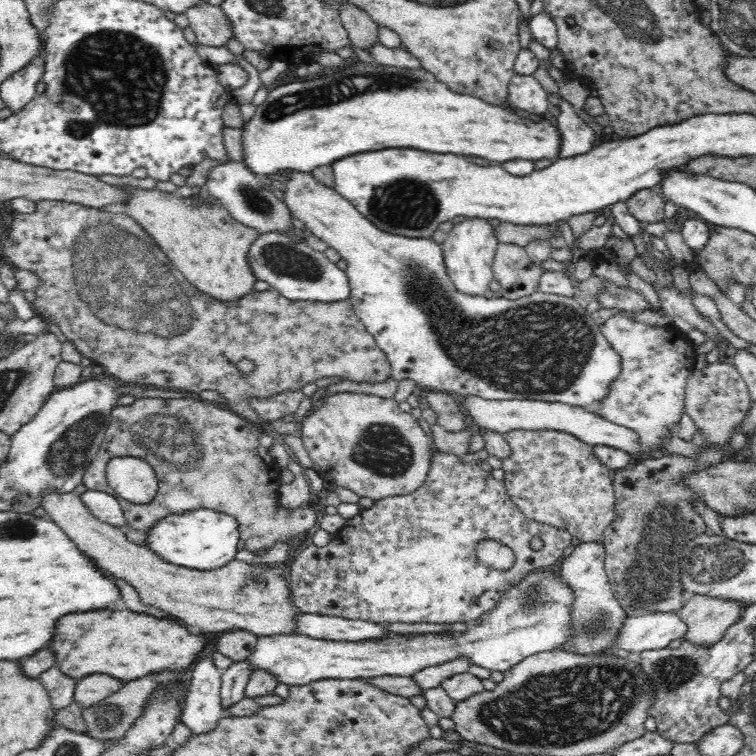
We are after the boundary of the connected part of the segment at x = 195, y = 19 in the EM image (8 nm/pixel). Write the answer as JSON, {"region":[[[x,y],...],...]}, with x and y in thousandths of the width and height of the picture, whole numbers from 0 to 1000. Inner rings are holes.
{"region":[[[267,1],[245,16],[250,36],[259,46],[265,60],[292,63],[299,62],[304,53],[311,52],[310,38],[303,21],[291,5]]]}

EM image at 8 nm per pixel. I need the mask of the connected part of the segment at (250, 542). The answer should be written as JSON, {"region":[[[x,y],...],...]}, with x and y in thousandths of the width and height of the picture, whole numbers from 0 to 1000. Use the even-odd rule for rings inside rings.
{"region":[[[251,522],[247,528],[214,528],[214,526],[197,526],[188,525],[181,528],[173,536],[153,536],[147,545],[148,553],[148,565],[139,574],[138,582],[135,583],[134,593],[130,594],[130,601],[126,603],[124,608],[116,615],[112,626],[110,627],[110,640],[114,643],[115,648],[126,648],[135,649],[147,655],[151,655],[156,664],[159,665],[159,671],[164,677],[164,684],[167,685],[168,694],[171,694],[175,700],[185,701],[194,708],[201,704],[201,698],[212,690],[212,688],[217,688],[220,683],[228,683],[228,680],[243,680],[243,677],[251,677],[257,675],[265,673],[276,673],[283,675],[291,679],[299,679],[307,681],[307,684],[312,684],[315,687],[315,694],[317,696],[317,708],[320,708],[319,717],[323,717],[325,721],[325,726],[331,728],[331,730],[336,731],[340,728],[347,728],[348,725],[357,726],[366,717],[376,717],[382,710],[389,710],[388,716],[394,716],[399,709],[402,709],[407,701],[411,701],[419,692],[418,675],[413,672],[399,672],[399,673],[376,673],[366,672],[368,668],[368,656],[369,656],[369,646],[372,642],[370,624],[372,619],[368,618],[364,607],[347,591],[347,583],[344,582],[344,567],[341,563],[333,561],[333,558],[328,557],[323,552],[317,549],[312,549],[306,546],[304,544],[299,544],[296,541],[291,541],[286,533],[280,533],[278,530],[266,530],[258,525],[258,522]],[[160,603],[176,603],[180,606],[187,606],[192,608],[208,626],[208,635],[210,636],[209,651],[206,656],[196,664],[196,667],[177,667],[165,659],[156,656],[155,651],[144,642],[140,630],[140,620],[144,608],[148,606],[160,604]]]}

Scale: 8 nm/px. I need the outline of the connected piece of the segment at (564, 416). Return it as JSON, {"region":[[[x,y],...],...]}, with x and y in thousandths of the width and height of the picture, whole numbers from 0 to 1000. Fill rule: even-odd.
{"region":[[[635,525],[614,526],[611,537],[616,541],[619,553],[627,556],[631,565],[652,569],[663,575],[679,569],[733,569],[754,573],[779,589],[811,590],[835,601],[847,601],[849,591],[844,586],[841,573],[827,563],[815,562],[811,558],[792,552],[788,546],[776,545],[766,537],[754,537],[737,532],[714,532],[706,529],[652,529],[644,530]]]}

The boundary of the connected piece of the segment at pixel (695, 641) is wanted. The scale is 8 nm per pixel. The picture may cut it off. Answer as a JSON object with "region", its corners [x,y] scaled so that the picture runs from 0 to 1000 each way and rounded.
{"region":[[[915,787],[894,811],[907,828],[902,848],[925,857],[939,857],[979,820],[981,804],[974,795]]]}

